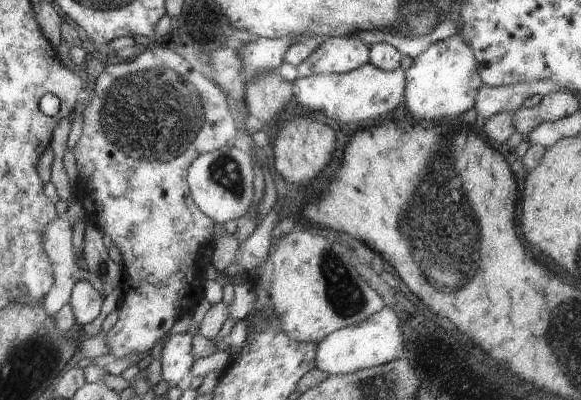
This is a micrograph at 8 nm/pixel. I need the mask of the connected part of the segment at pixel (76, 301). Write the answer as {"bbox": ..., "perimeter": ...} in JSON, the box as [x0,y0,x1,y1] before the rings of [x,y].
{"bbox":[69,281,103,327],"perimeter":[[[76,281],[70,293],[69,303],[77,327],[89,324],[99,315],[103,298],[87,281]]]}

